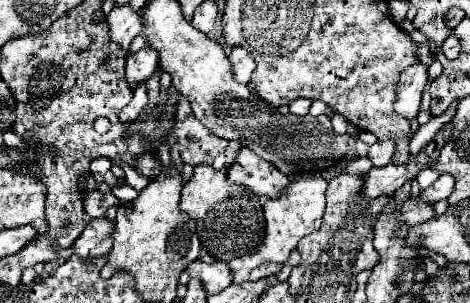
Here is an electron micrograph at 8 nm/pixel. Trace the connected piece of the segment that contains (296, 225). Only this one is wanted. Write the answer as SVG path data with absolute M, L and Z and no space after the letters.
M320 173L296 175L294 183L288 185L288 191L280 199L270 199L264 205L266 231L264 231L262 243L254 251L248 251L246 255L236 257L228 263L234 273L234 283L238 283L238 285L246 283L250 277L250 271L262 263L268 263L268 261L270 263L286 263L290 257L290 251L294 251L298 247L298 241L302 237L310 235L312 231L320 229L324 207L326 207L326 199L324 199L326 187L328 187L328 183L324 181L324 177Z

